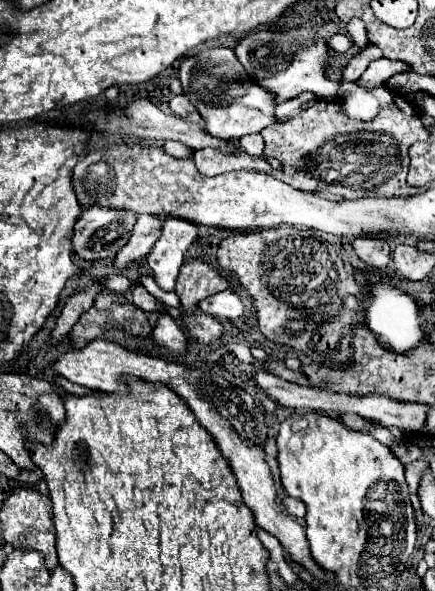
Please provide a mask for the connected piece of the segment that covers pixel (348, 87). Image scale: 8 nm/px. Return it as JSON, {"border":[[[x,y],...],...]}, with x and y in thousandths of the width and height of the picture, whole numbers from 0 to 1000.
{"border":[[[789,139],[784,142],[784,159],[793,159],[789,186],[802,200],[825,200],[825,203],[853,203],[871,190],[871,173],[853,159],[853,152],[825,146],[821,139]]]}

